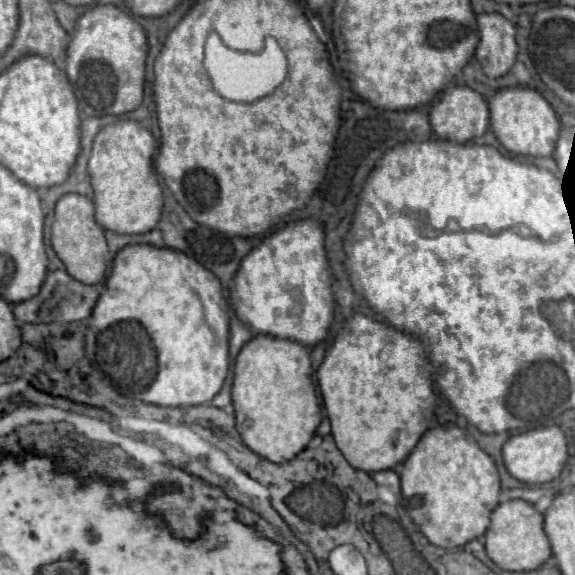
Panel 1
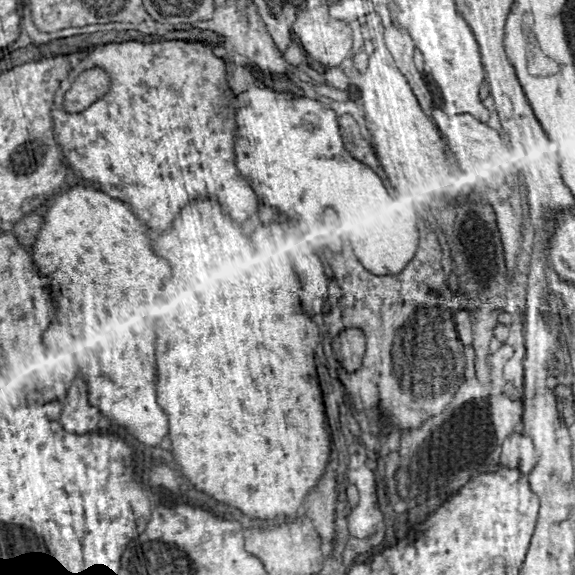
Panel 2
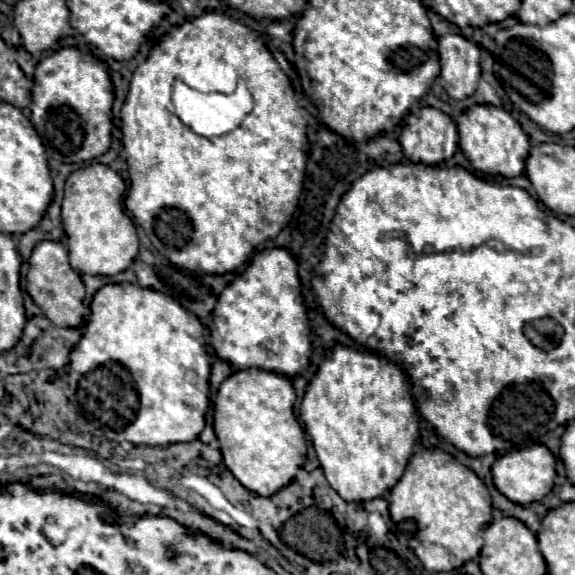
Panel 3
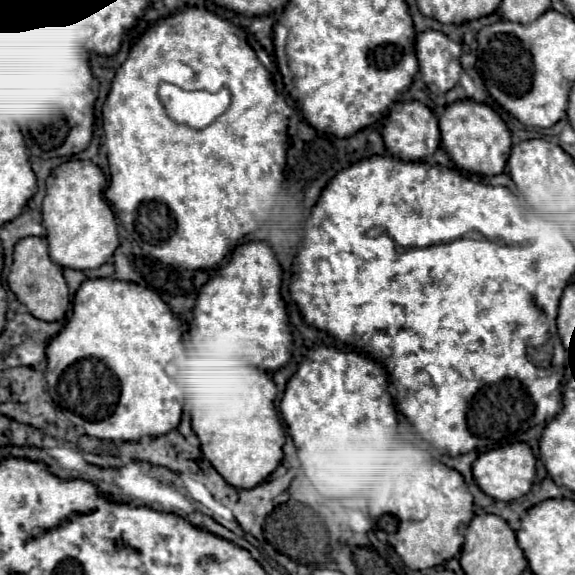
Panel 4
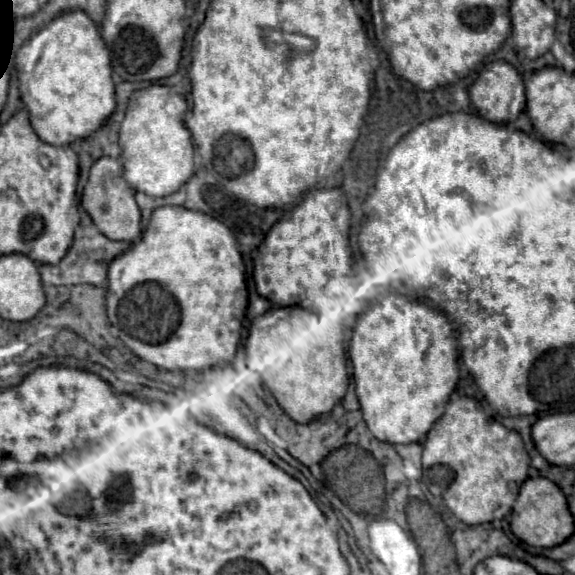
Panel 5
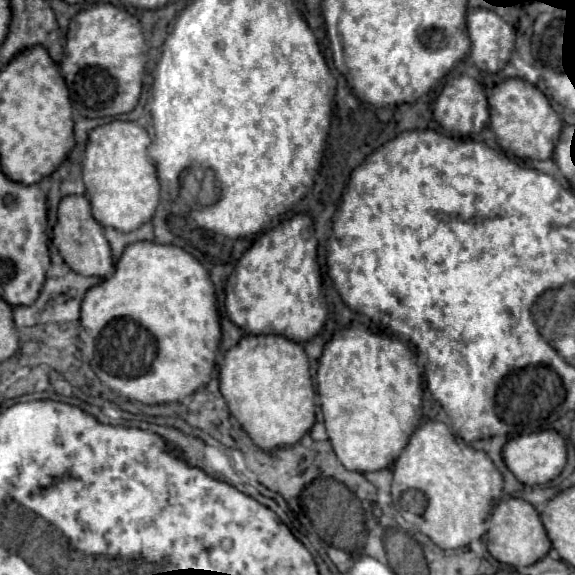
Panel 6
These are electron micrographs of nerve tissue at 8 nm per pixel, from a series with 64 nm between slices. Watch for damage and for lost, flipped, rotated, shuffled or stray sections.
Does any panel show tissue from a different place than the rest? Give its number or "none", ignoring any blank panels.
2

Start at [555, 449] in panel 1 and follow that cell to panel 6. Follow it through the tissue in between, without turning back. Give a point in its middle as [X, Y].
[537, 459]

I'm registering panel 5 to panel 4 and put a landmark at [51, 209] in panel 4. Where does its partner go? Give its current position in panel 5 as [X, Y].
[130, 132]

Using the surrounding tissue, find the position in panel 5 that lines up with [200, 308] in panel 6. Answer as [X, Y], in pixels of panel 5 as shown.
[227, 276]

